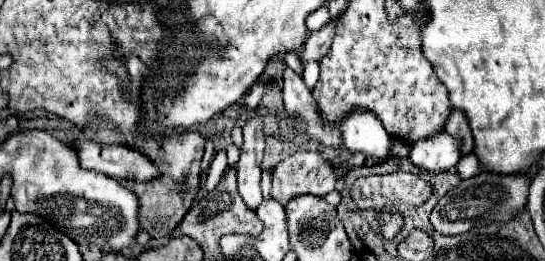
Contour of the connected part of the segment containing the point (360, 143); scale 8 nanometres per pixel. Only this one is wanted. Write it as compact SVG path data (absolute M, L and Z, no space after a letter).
M353 106L341 120L339 128L345 136L347 152L363 152L367 156L375 156L377 160L389 154L391 136L371 110Z

